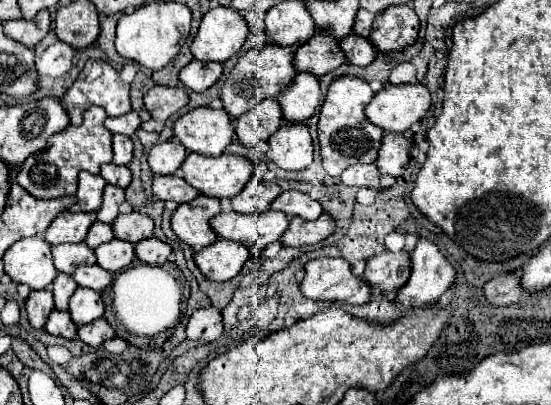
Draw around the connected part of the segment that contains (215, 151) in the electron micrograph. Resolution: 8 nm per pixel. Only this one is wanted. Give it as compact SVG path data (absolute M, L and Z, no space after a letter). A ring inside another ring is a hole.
M196 108L180 116L174 124L174 138L188 152L202 156L220 156L234 138L230 116L226 110Z

